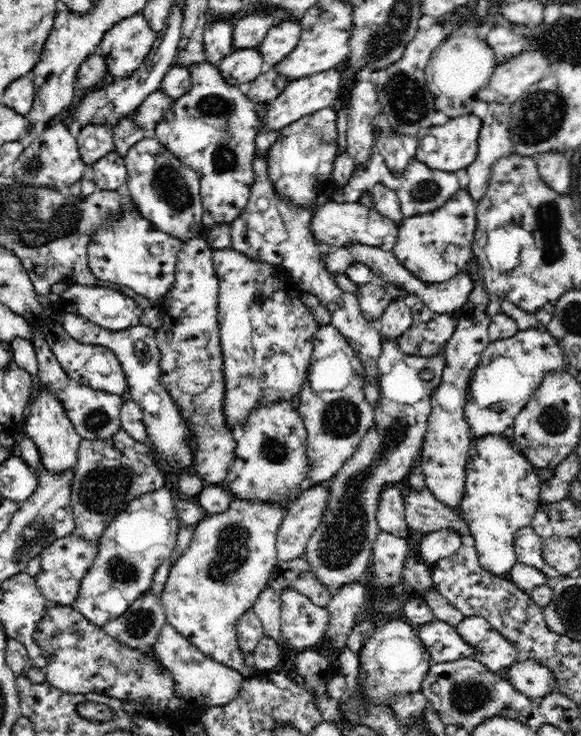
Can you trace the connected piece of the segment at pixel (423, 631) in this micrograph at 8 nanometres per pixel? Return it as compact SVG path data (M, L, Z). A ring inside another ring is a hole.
M436 620L416 626L416 629L420 640L431 653L432 663L473 658L476 655L476 645L466 641L455 625Z

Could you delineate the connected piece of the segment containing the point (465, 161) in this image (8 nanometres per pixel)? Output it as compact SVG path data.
M472 113L458 118L448 119L446 124L427 128L418 138L415 159L426 161L431 168L443 169L444 172L456 172L460 168L468 168L475 162L479 152L478 140L483 121Z

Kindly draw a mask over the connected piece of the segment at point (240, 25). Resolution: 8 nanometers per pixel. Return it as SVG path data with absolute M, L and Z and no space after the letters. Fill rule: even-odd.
M253 8L250 14L234 21L232 44L237 50L258 48L268 30L278 24L270 10Z

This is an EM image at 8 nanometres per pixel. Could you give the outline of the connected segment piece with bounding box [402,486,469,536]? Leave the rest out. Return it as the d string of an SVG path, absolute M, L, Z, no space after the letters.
M406 486L403 490L405 514L408 526L417 534L432 534L434 531L454 527L459 529L463 536L469 535L467 521L458 510L449 510L424 487L419 491L411 491Z

